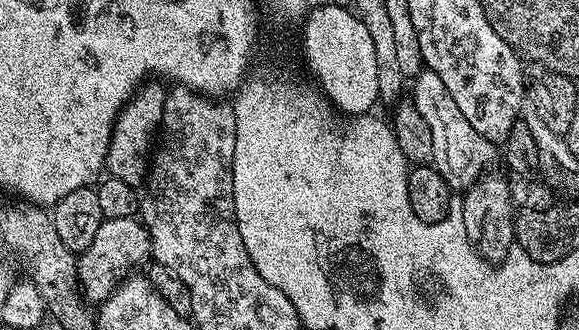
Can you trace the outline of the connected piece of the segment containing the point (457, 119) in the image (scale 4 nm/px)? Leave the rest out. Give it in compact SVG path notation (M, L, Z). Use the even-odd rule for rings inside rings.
M422 69L416 78L412 79L411 90L412 102L419 110L419 115L427 122L427 128L431 130L431 143L433 151L432 166L443 176L443 180L449 185L450 191L464 192L469 186L481 177L483 171L493 162L494 143L489 142L459 112L459 104L451 97L451 92L443 85L443 80L435 76L435 72ZM485 166L485 167L484 167Z

